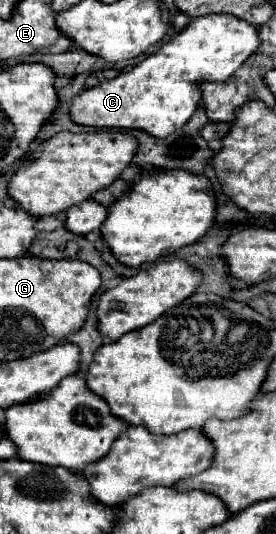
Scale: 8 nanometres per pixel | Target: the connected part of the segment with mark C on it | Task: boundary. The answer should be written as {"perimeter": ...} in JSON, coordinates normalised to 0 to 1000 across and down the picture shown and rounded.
{"perimeter":[[[728,30],[482,131],[279,176],[250,199],[257,225],[337,240],[489,240],[562,258],[612,255],[721,202],[721,157],[837,146],[931,86],[938,52],[866,41],[851,30]]]}

